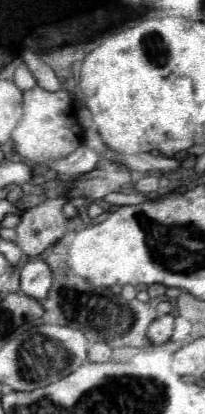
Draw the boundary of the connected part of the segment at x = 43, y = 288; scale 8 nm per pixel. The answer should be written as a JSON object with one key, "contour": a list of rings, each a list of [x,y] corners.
{"contour":[[[30,259],[20,271],[20,291],[42,301],[50,289],[50,267],[42,259]]]}

